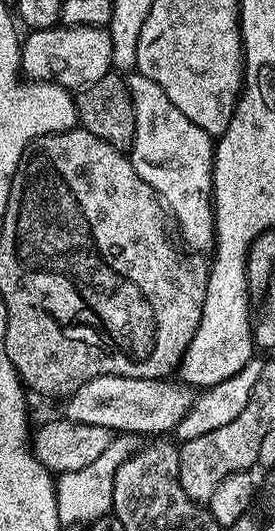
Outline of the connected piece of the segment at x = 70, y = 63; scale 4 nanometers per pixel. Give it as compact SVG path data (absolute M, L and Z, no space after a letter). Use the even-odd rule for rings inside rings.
M95 25L33 29L23 38L20 65L29 78L79 91L102 79L113 68L109 30Z

